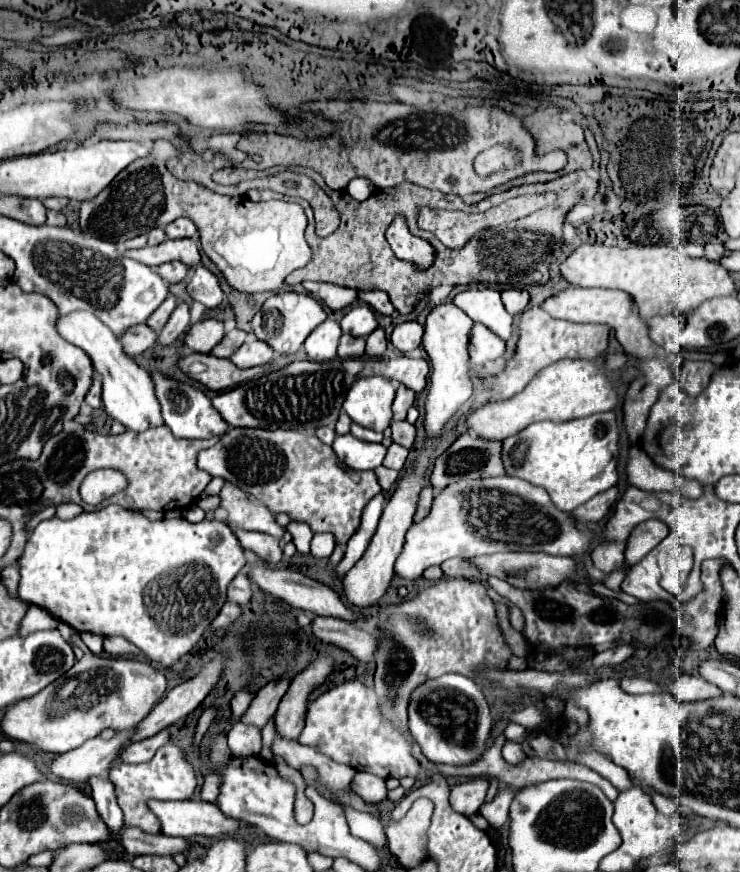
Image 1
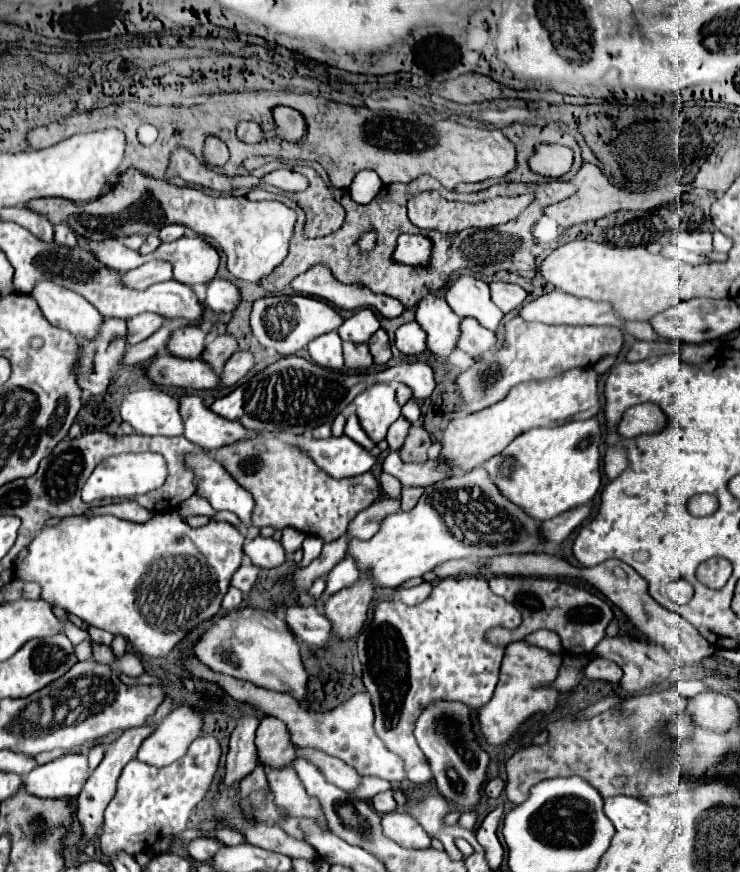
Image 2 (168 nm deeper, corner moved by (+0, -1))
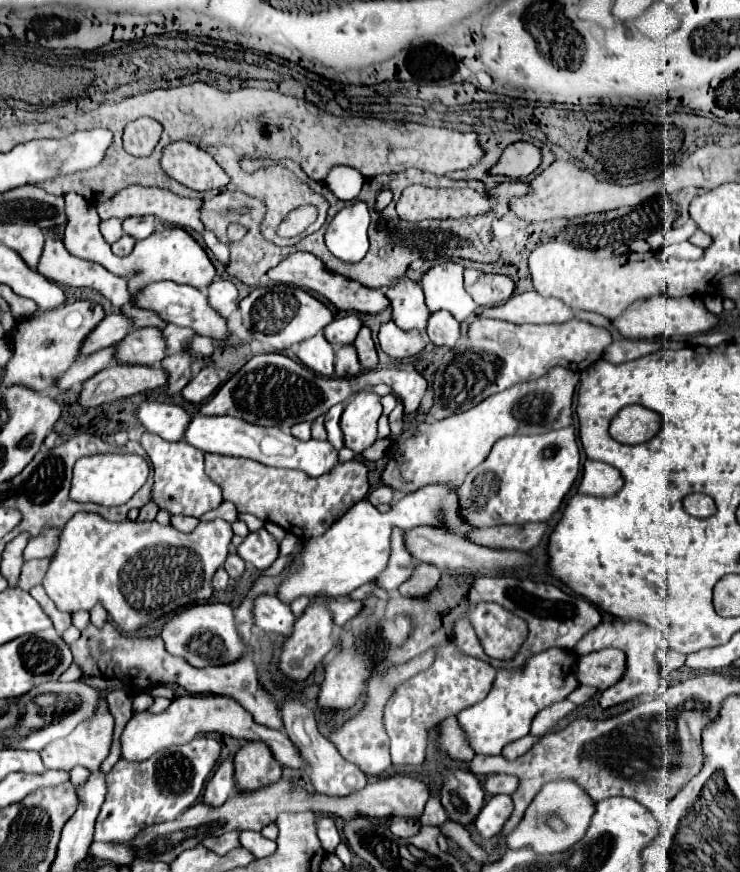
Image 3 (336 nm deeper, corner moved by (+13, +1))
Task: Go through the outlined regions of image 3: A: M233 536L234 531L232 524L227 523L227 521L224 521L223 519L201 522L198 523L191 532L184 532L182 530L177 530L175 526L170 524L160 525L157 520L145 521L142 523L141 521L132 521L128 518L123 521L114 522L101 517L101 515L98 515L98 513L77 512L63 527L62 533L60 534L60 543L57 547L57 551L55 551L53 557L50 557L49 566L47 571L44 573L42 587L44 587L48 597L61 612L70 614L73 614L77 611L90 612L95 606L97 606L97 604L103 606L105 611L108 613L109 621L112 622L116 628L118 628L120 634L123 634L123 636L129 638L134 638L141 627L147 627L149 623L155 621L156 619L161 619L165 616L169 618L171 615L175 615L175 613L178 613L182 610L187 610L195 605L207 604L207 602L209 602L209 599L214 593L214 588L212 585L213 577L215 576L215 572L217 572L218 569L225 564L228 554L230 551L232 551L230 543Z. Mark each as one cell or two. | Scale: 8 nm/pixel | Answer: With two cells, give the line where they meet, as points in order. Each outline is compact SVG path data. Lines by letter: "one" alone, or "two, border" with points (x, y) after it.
A: one

